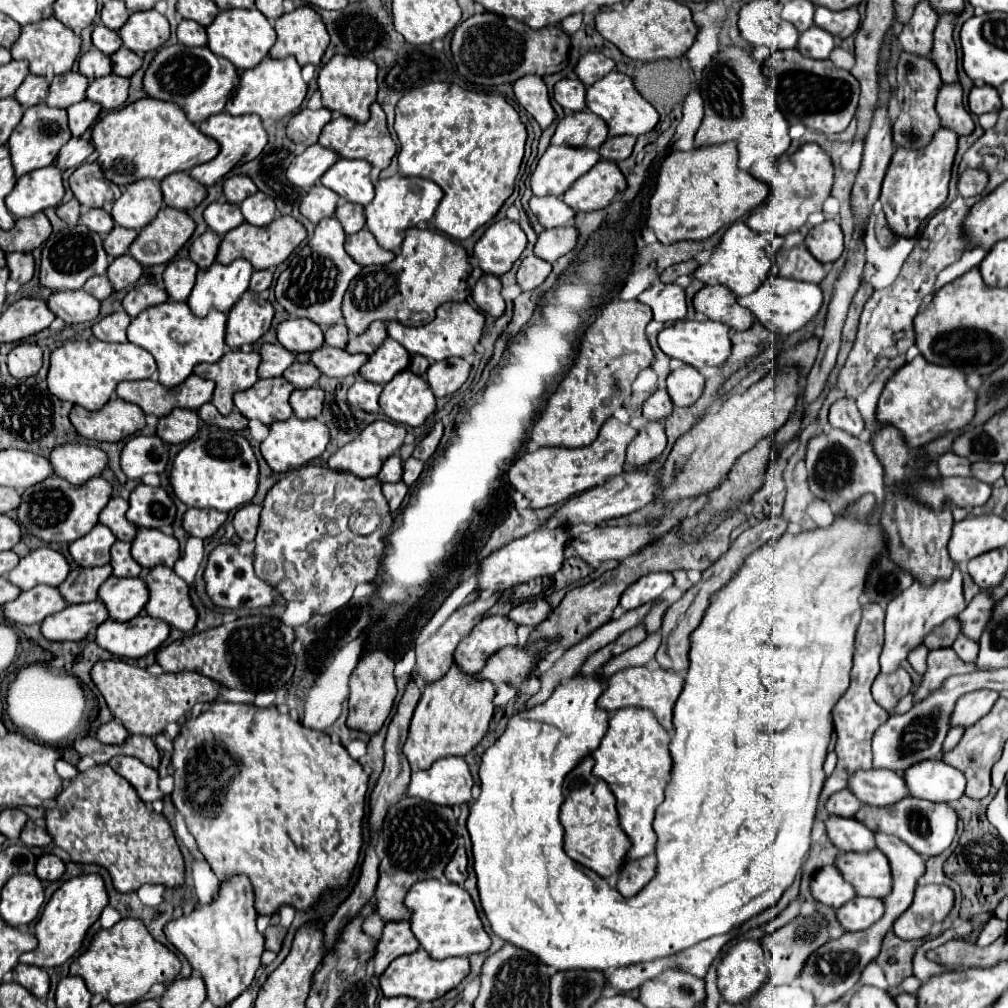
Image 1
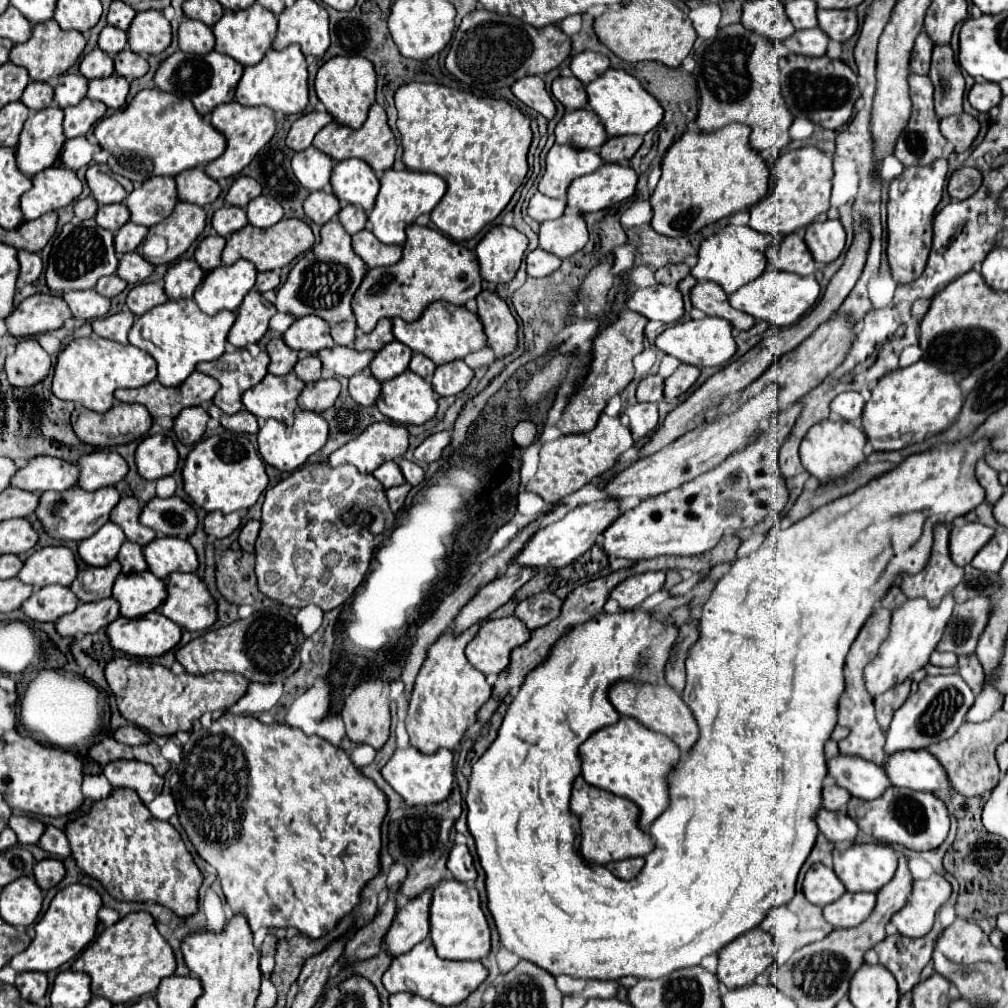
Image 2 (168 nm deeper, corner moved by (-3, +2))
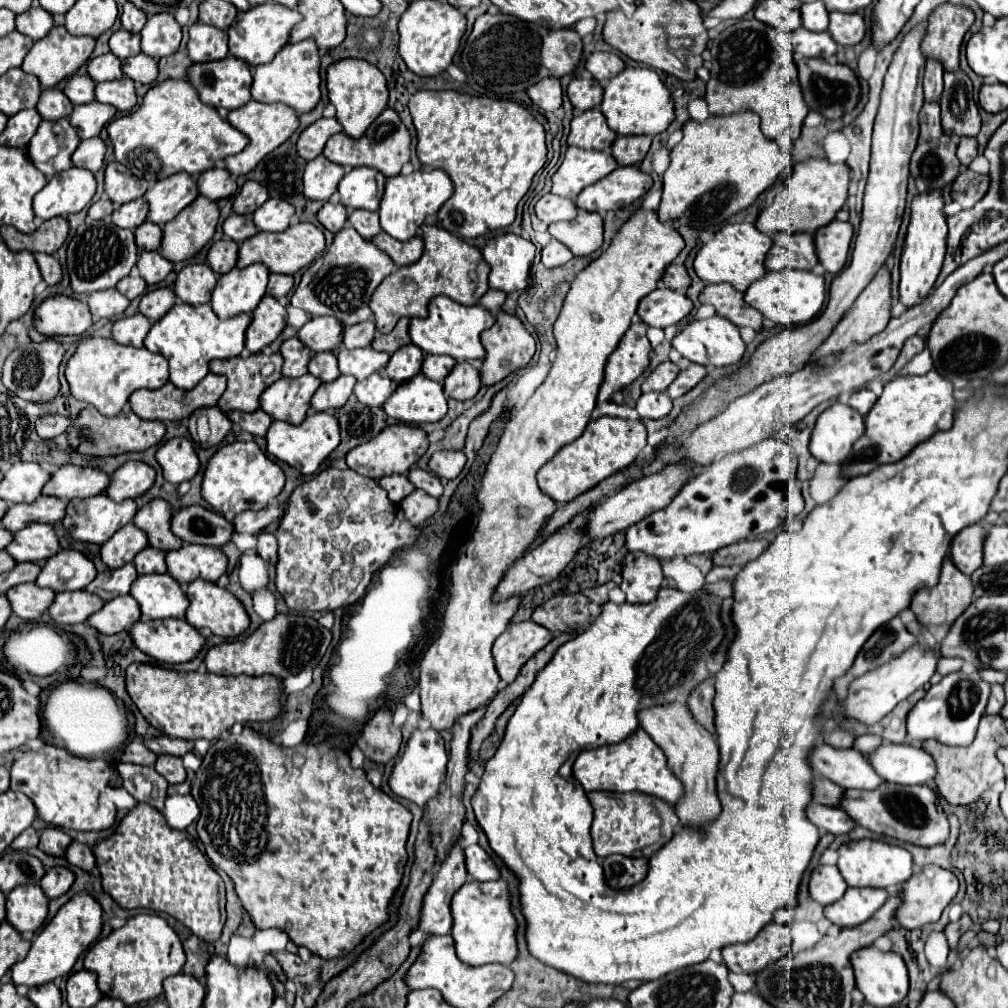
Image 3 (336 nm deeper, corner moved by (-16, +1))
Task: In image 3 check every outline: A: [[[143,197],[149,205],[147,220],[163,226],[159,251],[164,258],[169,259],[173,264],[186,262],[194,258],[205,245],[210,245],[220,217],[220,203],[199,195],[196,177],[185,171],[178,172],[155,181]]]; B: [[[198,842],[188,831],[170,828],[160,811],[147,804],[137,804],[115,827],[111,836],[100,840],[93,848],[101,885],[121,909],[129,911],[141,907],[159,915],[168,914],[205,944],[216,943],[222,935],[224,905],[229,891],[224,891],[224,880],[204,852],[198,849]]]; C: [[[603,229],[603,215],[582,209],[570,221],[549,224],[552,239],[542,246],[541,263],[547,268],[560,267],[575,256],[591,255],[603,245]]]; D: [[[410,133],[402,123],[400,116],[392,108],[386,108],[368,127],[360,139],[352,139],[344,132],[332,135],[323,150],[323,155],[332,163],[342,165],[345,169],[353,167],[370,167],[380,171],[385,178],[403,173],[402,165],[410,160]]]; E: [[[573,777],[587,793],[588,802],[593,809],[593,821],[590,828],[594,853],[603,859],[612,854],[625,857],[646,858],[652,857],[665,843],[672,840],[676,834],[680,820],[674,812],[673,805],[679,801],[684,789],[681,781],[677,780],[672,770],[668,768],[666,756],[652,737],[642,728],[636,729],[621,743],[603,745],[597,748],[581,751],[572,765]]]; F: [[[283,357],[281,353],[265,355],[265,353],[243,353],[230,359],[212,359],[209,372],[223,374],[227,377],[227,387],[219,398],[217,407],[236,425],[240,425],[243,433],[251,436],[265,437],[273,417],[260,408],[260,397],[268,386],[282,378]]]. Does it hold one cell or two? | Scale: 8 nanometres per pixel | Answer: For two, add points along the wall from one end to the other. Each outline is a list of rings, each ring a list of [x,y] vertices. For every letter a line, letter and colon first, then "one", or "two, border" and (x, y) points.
A: two, border (199, 195), (181, 209), (163, 226)
B: one
C: two, border (552, 238), (561, 241), (575, 255)
D: one
E: two, border (587, 794), (591, 790), (608, 790), (612, 792), (636, 791), (661, 798), (672, 806)
F: two, border (259, 408), (251, 411), (234, 409), (225, 413)

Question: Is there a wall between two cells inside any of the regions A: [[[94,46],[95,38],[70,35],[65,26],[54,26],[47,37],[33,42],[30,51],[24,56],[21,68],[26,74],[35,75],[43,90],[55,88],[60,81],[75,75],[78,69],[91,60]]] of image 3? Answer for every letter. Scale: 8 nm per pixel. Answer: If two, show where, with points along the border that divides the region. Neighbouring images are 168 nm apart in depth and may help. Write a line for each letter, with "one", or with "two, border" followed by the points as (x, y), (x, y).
A: one

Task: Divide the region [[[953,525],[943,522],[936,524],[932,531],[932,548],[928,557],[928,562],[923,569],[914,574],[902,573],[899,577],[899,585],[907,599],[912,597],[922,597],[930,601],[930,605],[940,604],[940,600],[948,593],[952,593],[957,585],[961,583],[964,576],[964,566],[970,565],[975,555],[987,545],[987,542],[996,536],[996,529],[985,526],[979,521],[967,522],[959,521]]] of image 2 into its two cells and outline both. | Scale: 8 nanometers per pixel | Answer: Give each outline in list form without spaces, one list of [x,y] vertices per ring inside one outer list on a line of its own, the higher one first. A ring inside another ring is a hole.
[[[959,521],[952,525],[949,537],[949,551],[956,566],[970,565],[975,555],[996,536],[996,529],[985,526],[979,521]]]
[[[936,524],[932,531],[932,548],[928,562],[914,574],[902,573],[899,585],[907,599],[922,597],[930,605],[940,604],[940,600],[952,593],[961,583],[964,567],[956,566],[949,551],[949,537],[952,525]]]

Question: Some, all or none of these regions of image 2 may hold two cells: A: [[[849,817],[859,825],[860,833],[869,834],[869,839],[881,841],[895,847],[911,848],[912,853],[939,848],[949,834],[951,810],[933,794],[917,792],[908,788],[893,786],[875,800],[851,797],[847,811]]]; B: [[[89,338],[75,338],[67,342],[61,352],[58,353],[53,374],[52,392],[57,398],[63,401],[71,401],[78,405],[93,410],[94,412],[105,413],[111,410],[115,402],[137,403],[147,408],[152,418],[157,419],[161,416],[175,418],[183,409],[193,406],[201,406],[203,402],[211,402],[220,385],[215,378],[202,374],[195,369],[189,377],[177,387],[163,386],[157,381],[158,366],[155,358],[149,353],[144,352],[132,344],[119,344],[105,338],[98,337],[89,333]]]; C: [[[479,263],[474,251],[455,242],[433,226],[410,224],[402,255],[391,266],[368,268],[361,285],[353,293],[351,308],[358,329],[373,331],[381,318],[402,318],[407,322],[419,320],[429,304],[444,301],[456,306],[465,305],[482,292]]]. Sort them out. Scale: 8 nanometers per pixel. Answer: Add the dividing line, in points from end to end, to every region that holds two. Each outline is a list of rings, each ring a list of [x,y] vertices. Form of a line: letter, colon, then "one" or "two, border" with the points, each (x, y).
A: one
B: two, border (156, 379), (134, 388), (119, 387), (113, 393), (115, 401)
C: one

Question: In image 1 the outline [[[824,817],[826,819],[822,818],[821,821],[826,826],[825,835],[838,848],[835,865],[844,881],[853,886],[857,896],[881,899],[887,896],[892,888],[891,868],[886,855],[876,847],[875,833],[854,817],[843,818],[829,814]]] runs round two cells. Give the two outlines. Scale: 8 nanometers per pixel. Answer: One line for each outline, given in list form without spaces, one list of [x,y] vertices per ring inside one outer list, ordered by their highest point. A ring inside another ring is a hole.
[[[826,814],[822,818],[825,835],[838,851],[843,853],[867,853],[876,847],[875,833],[855,818],[843,818]]]
[[[877,847],[867,853],[839,851],[835,865],[844,881],[853,886],[857,896],[883,899],[892,888],[888,858]]]

